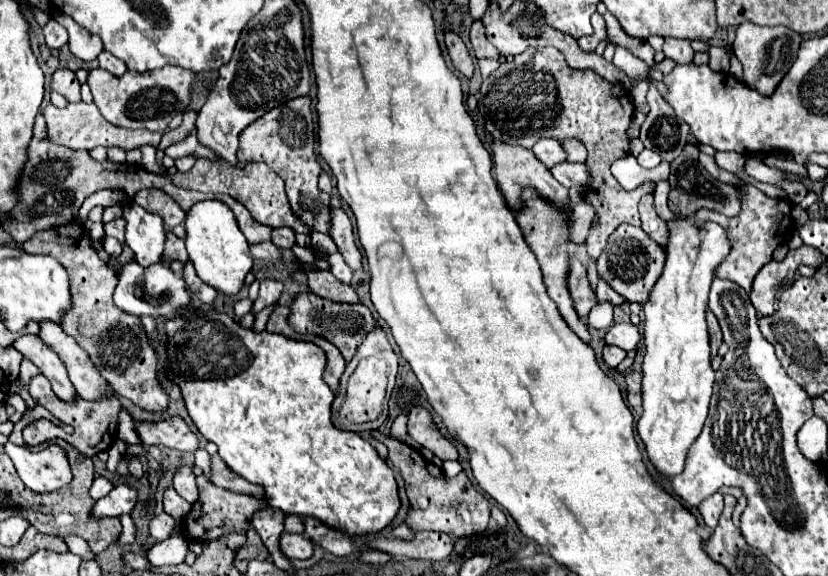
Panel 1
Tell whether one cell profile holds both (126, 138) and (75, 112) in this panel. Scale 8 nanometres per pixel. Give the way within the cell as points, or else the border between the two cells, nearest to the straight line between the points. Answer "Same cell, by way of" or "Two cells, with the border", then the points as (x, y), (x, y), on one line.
Same cell, by way of (99, 130)

